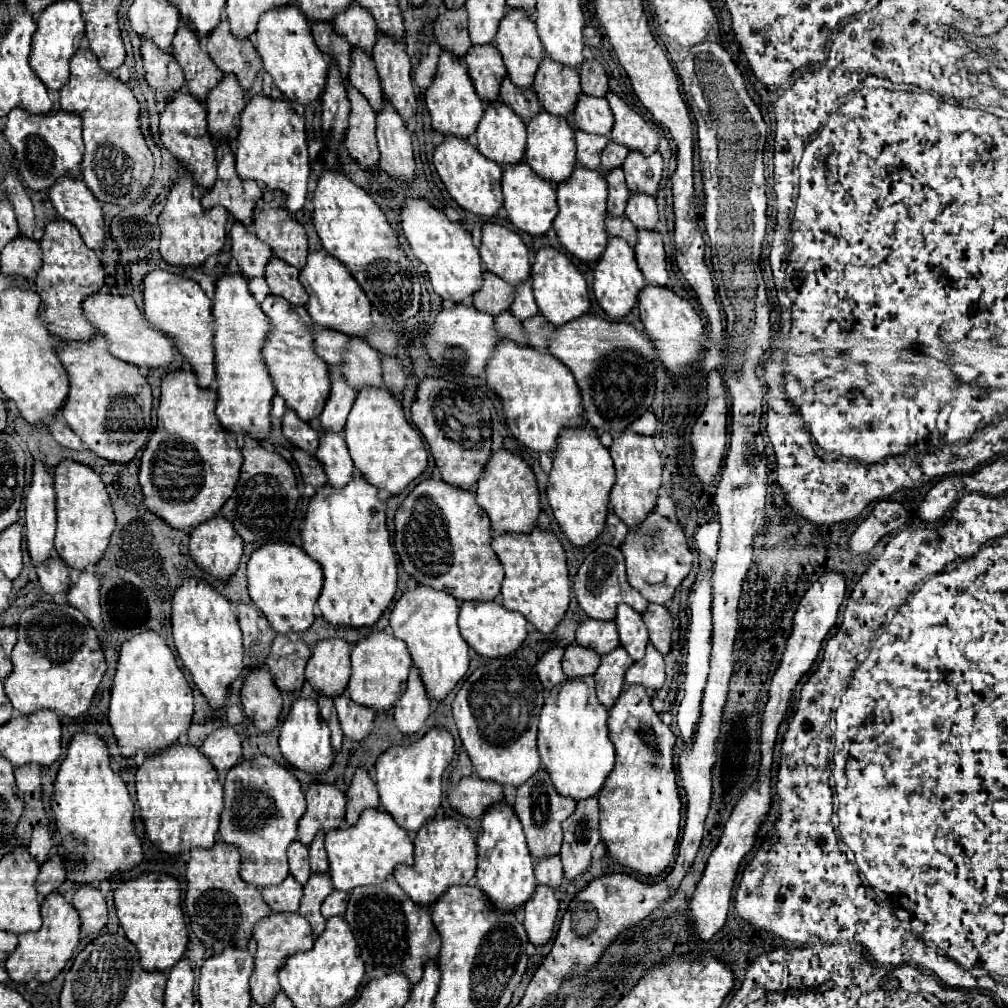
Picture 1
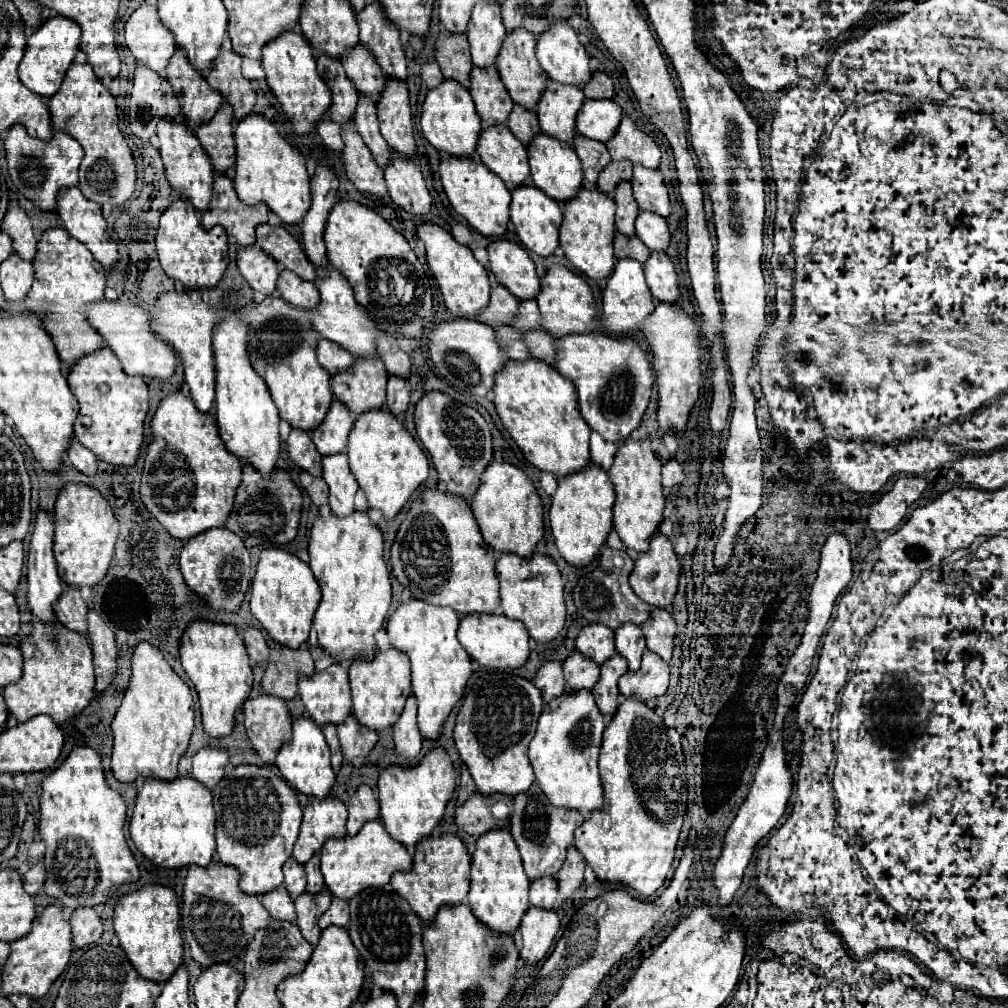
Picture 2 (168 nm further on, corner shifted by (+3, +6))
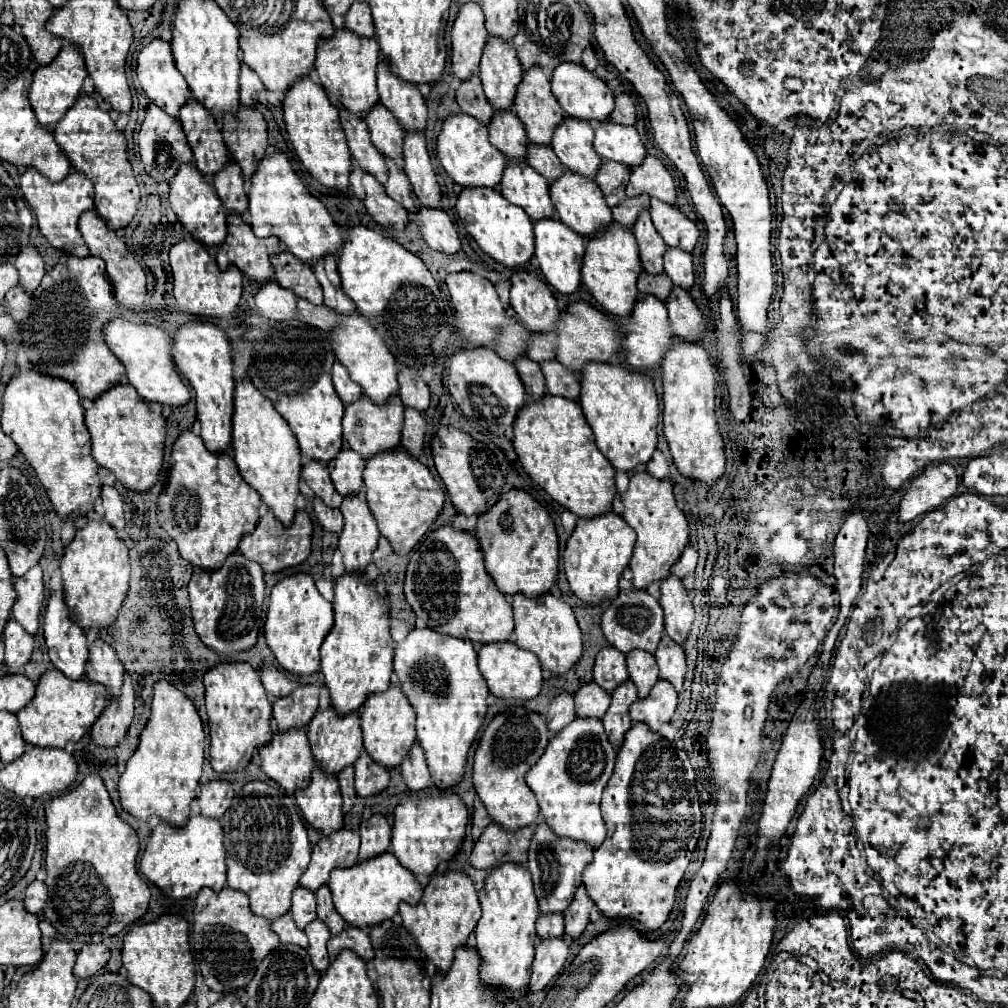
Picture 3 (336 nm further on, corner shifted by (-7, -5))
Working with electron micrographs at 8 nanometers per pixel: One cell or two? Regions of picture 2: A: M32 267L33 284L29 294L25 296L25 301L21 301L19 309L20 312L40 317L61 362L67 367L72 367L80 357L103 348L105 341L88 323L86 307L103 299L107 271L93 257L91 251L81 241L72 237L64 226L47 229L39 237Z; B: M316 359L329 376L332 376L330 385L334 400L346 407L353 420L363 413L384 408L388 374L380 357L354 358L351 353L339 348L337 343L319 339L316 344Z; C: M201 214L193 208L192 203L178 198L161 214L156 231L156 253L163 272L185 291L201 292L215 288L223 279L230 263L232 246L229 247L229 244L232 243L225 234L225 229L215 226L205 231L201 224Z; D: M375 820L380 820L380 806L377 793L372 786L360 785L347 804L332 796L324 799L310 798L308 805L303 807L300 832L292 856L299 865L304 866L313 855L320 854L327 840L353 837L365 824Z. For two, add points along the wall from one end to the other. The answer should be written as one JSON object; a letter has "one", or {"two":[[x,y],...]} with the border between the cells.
{"A":"one","B":{"two":[[356,358],[347,370],[332,376]]},"C":"one","D":{"two":[[346,804],[347,820],[346,835]]}}

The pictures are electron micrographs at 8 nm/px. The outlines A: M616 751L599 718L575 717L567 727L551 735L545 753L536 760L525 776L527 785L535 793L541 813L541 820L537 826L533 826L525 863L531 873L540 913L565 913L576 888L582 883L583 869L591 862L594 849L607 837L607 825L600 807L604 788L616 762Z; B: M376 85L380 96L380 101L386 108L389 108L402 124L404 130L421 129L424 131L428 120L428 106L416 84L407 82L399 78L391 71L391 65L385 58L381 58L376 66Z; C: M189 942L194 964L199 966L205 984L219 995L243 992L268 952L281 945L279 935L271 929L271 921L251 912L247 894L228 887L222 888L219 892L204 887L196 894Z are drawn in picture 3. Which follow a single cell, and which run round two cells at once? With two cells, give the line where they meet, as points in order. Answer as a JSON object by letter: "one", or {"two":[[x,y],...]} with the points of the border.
{"A":{"two":[[541,819],[558,835],[583,839],[594,848]]},"B":"one","C":"one"}

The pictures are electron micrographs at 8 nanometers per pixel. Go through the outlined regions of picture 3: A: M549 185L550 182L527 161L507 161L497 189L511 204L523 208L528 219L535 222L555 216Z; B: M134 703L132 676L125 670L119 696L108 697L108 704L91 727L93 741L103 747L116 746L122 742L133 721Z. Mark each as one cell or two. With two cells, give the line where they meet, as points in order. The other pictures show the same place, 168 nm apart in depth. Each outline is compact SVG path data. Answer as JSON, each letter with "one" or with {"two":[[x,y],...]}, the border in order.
{"A":"one","B":"one"}

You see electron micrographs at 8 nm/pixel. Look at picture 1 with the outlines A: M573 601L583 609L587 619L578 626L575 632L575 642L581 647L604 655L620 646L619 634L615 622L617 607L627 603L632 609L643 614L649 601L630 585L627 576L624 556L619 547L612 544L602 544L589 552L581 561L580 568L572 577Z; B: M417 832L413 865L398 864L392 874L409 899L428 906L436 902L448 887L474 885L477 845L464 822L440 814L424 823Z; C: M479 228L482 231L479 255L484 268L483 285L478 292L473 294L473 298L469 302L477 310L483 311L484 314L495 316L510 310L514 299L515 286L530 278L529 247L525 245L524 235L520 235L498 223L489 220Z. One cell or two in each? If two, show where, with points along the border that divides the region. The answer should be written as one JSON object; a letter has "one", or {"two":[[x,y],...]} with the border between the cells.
{"A":{"two":[[587,618],[601,620],[614,620]]},"B":"one","C":{"two":[[484,269],[498,274],[514,286]]}}

